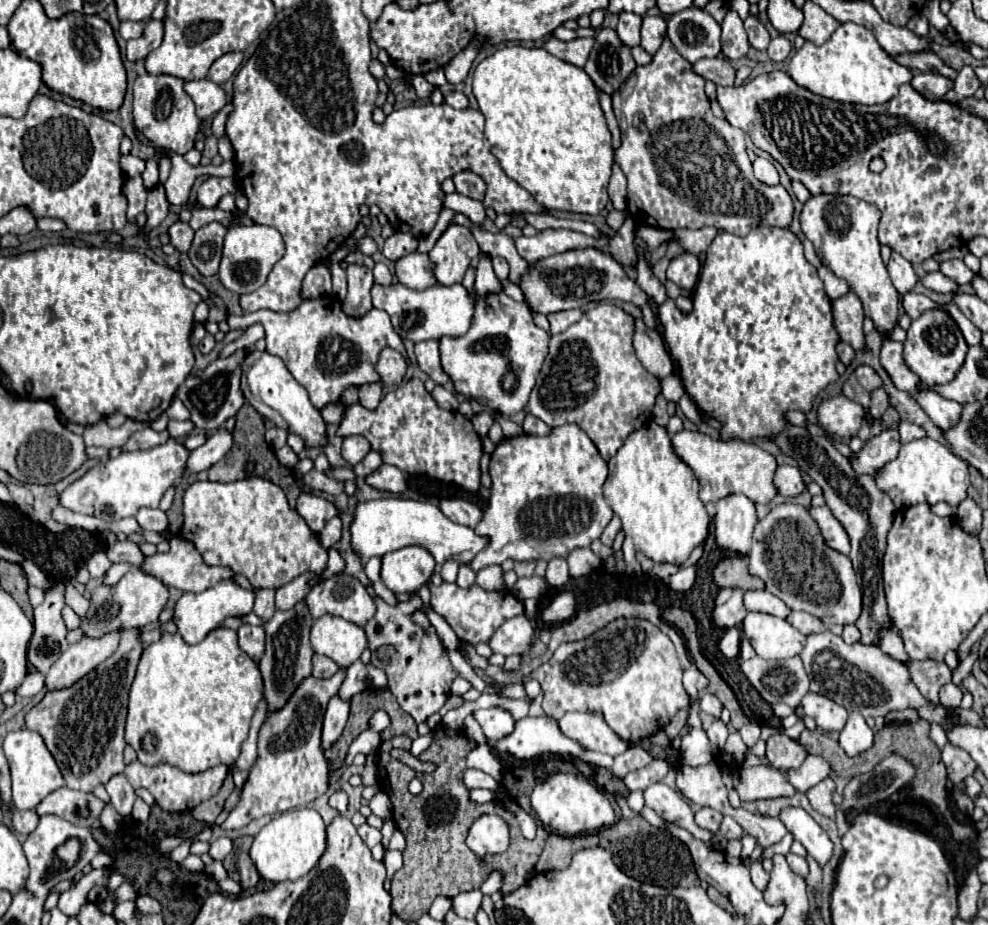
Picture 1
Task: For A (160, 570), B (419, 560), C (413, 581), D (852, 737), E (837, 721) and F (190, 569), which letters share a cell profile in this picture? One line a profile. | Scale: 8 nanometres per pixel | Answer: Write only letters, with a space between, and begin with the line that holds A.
A F
B C
D
E

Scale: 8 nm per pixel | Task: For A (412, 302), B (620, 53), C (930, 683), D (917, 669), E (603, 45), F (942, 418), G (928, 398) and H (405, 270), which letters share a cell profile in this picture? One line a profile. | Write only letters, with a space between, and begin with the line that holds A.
A
B E
C D
F G
H

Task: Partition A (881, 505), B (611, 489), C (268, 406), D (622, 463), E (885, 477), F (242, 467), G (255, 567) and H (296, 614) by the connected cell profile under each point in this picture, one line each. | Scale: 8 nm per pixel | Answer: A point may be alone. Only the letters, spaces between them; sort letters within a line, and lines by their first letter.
A
B D
C
E
F
G
H

